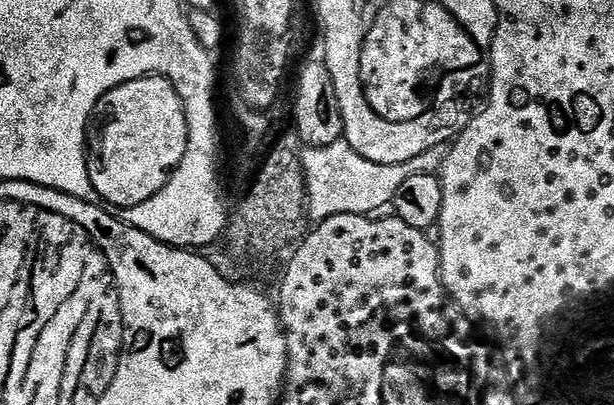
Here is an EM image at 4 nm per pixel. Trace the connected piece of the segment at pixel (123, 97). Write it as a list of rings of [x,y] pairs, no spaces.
[[[142,76],[109,90],[87,126],[87,173],[96,197],[115,210],[149,202],[185,158],[188,142],[183,99],[165,77]]]

